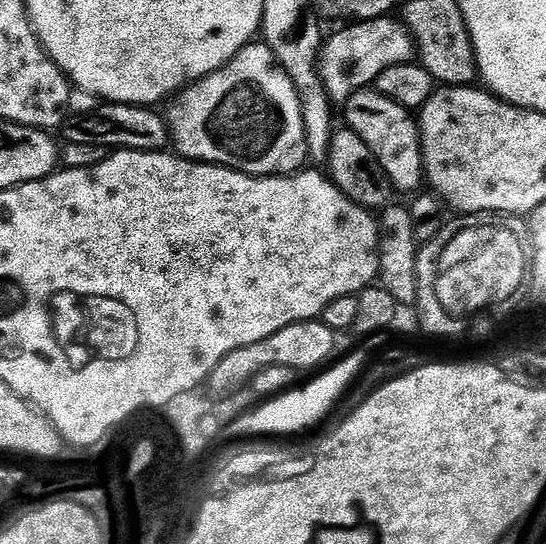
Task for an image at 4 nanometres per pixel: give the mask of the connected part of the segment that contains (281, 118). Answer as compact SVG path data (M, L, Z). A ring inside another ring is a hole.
M264 42L248 44L246 48L239 50L239 54L235 54L235 58L231 58L231 62L227 62L210 76L205 76L202 80L196 80L194 84L182 88L168 101L167 107L169 107L169 113L164 113L163 119L167 125L167 136L171 141L171 148L173 144L172 151L178 156L185 157L186 160L196 160L199 164L217 164L220 168L234 168L235 171L248 176L292 176L304 165L301 163L306 163L309 155L309 147L305 141L305 131L303 130L299 94L295 90L291 78L287 78L287 70L283 70L283 66L277 61L275 54L271 54L271 50Z

